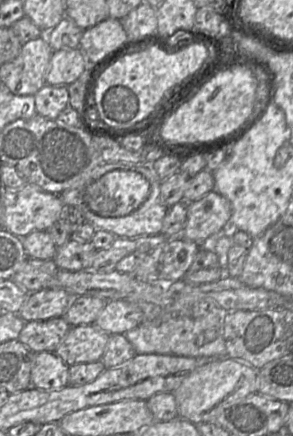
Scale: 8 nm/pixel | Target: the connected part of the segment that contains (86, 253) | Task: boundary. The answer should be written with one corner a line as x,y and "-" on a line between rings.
71,239
58,247
54,262
60,270
91,270
97,250
91,242
80,242

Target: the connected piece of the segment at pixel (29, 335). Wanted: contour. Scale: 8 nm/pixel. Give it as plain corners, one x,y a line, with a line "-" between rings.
63,317
26,322
18,340
33,353
54,352
71,326

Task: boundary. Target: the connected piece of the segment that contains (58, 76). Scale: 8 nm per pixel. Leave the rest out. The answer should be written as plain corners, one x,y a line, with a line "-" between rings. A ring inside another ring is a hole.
79,47
53,51
46,72
46,84
69,85
77,80
88,66
89,63

